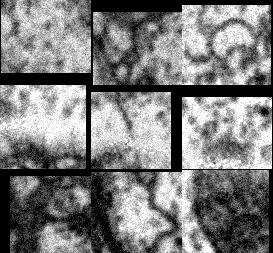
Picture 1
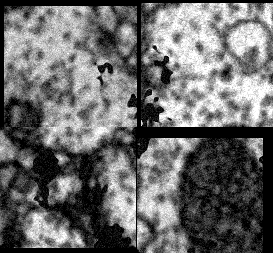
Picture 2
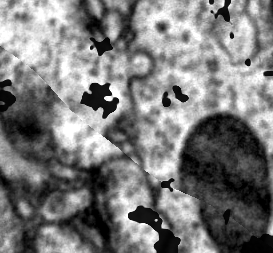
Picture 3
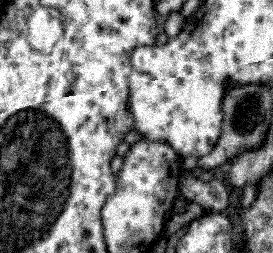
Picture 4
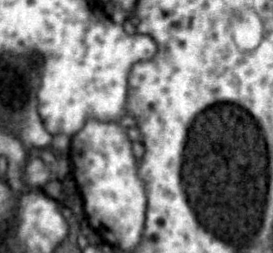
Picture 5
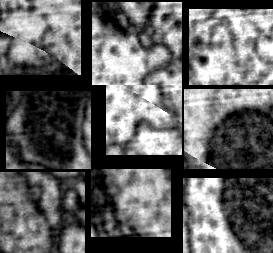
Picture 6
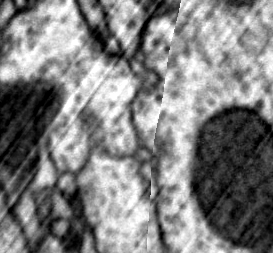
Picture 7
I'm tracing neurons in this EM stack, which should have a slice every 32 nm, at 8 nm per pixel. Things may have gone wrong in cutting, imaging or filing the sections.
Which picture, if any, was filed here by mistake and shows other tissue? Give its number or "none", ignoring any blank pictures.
none

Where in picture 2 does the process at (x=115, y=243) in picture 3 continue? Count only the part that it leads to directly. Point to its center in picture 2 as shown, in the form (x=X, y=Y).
(x=115, y=191)

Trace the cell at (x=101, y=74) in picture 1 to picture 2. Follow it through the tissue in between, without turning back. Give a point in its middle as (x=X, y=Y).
(x=50, y=53)

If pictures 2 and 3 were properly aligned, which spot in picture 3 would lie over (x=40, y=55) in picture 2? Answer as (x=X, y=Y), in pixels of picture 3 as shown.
(x=26, y=41)

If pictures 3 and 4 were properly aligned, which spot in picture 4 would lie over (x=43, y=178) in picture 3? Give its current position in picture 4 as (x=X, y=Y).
(x=229, y=168)

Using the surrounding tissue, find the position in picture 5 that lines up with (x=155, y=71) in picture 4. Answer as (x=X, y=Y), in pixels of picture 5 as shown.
(x=131, y=60)

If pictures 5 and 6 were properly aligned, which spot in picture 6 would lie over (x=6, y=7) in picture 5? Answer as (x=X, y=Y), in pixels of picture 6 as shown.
(x=8, y=15)

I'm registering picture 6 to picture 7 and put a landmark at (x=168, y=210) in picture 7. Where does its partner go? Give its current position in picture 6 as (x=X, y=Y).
(x=199, y=229)

